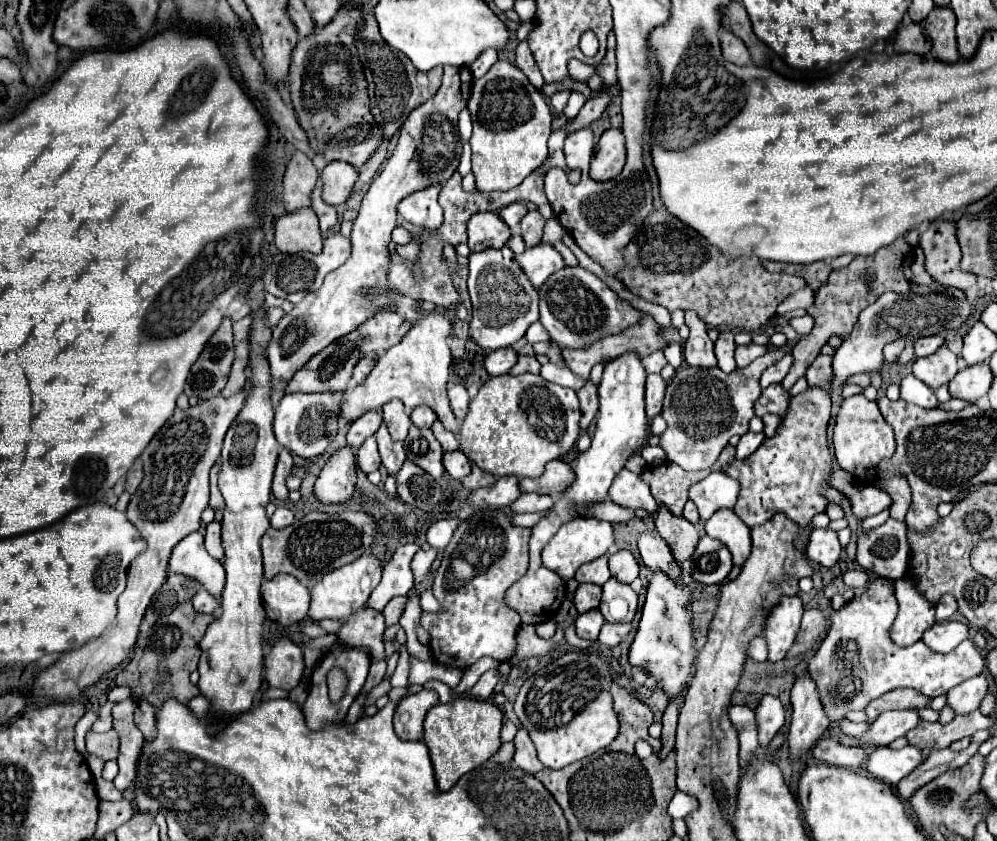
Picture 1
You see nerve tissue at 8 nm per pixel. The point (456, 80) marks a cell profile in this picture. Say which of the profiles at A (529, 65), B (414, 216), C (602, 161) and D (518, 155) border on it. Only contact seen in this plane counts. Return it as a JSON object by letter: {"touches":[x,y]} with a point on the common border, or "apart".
{"A":"apart","B":{"touches":[411,193]},"C":"apart","D":{"touches":[469,92]}}

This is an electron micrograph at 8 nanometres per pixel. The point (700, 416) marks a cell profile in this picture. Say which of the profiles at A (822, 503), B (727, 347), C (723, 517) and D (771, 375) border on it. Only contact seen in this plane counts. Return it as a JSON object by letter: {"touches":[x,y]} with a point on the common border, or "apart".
{"A":{"touches":[755,402]},"B":{"touches":[724,371]},"C":"apart","D":{"touches":[768,367]}}

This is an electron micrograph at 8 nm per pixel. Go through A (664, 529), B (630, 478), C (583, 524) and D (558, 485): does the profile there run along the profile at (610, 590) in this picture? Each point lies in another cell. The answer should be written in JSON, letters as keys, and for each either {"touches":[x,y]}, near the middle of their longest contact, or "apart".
{"A":"apart","B":"apart","C":"apart","D":"apart"}

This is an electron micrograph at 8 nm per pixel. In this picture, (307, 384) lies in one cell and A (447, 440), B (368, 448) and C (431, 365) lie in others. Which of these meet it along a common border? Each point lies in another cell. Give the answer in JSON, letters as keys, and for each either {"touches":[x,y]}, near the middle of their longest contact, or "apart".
{"A":"apart","B":"apart","C":{"touches":[397,342]}}

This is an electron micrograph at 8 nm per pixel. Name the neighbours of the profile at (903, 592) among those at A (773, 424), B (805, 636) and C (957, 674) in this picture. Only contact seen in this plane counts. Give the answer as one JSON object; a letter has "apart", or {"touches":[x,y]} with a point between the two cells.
{"A":"apart","B":"apart","C":{"touches":[895,619]}}

